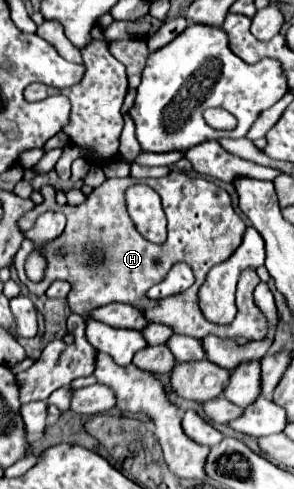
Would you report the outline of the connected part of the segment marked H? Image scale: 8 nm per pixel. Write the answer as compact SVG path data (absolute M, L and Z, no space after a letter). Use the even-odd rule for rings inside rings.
M170 171L166 177L160 177L160 179L140 179L140 181L132 177L106 179L78 207L58 205L54 201L52 187L42 187L40 193L44 195L44 203L36 205L32 211L28 211L28 215L20 219L20 229L22 231L32 229L38 215L46 211L64 213L66 229L60 237L52 239L50 243L42 247L42 255L46 259L46 271L40 283L30 281L24 273L24 263L28 255L32 253L32 241L28 237L22 241L22 247L16 253L16 269L18 269L20 281L30 289L30 293L44 295L52 281L62 279L62 281L72 283L72 291L68 295L68 305L72 313L78 313L84 319L90 317L92 309L120 301L120 303L132 303L140 307L144 315L148 317L148 321L164 323L172 327L176 333L190 335L194 339L202 339L204 335L218 335L218 337L230 337L230 339L244 337L248 341L254 341L254 339L264 339L268 335L268 319L254 305L254 299L252 299L252 291L258 283L256 269L246 269L238 280L235 293L238 315L230 325L214 325L198 309L196 291L200 289L200 283L206 279L210 267L214 267L216 263L232 255L232 251L242 243L242 237L246 231L244 221L232 207L230 195L218 185L214 185L212 181L206 181L202 177L188 177L186 173L180 173L180 171ZM138 183L152 187L162 199L162 207L168 217L168 239L162 245L146 241L138 233L134 221L130 219L126 211L124 193L128 187L138 185ZM58 247L64 247L66 253L58 255ZM178 261L190 263L196 277L194 285L178 295L172 295L160 301L146 299L146 291L152 285L156 285L162 277L166 277L170 267Z

